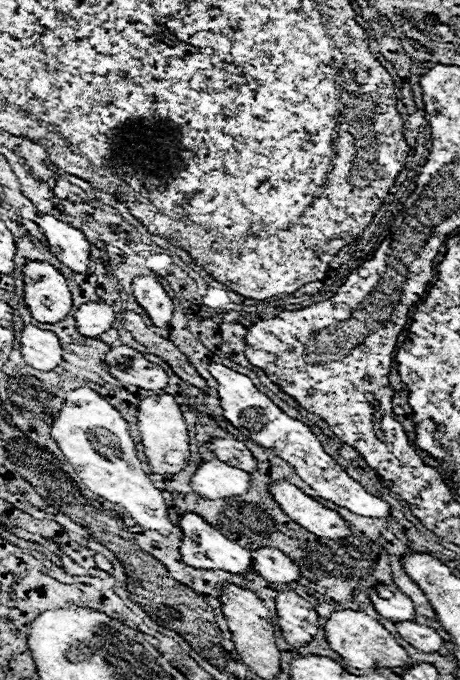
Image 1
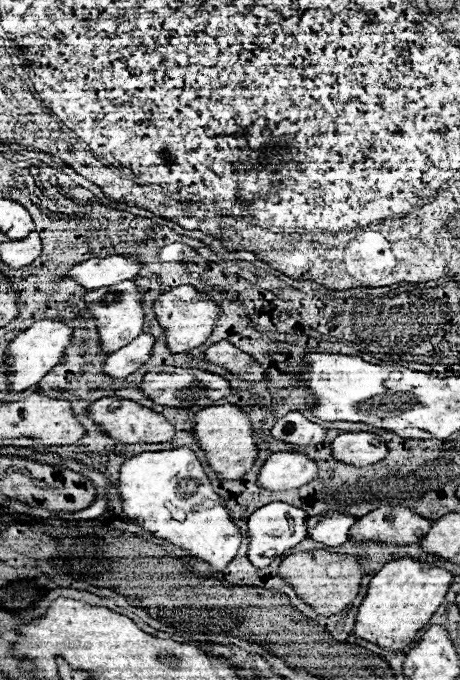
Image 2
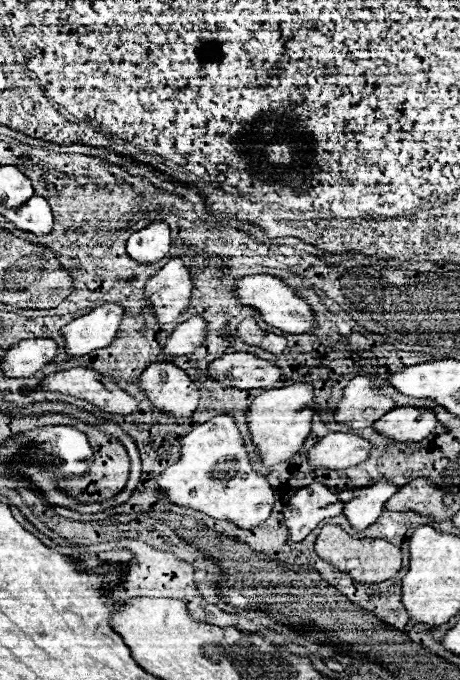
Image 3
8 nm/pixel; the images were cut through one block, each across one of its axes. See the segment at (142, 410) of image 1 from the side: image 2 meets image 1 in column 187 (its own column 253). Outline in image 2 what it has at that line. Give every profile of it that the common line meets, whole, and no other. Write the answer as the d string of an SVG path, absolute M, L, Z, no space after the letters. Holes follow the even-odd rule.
M224 404L224 406L212 406L204 408L194 418L194 434L200 442L200 448L208 454L208 464L212 470L218 472L224 480L238 480L242 478L256 462L258 448L256 448L256 436L252 422L248 418L248 412L236 404Z

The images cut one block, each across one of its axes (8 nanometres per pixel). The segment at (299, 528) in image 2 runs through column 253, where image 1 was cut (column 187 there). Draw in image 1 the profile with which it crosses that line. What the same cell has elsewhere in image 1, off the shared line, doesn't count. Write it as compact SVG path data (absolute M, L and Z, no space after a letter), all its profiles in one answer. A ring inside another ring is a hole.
M188 512L180 518L178 526L182 528L184 540L182 540L182 560L188 566L194 568L206 568L206 570L226 570L232 574L248 574L252 572L252 552L234 544L232 540L224 538L218 530L214 530L212 526L208 526L208 522L204 522L200 516Z

